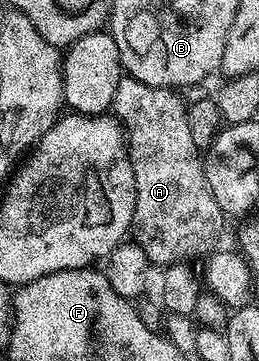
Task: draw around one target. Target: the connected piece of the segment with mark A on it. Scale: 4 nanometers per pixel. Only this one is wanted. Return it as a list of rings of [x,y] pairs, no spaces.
[[[123,77],[111,108],[121,130],[125,132],[125,142],[129,144],[129,160],[135,173],[135,213],[131,228],[132,242],[147,256],[150,264],[158,268],[189,265],[192,259],[204,260],[218,246],[221,226],[227,222],[219,201],[211,193],[205,176],[203,152],[195,145],[191,129],[187,125],[187,103],[181,100],[176,90],[168,87],[152,87],[138,79]]]

